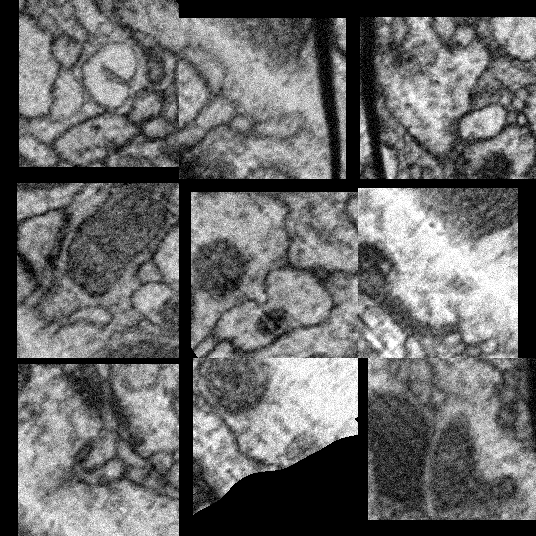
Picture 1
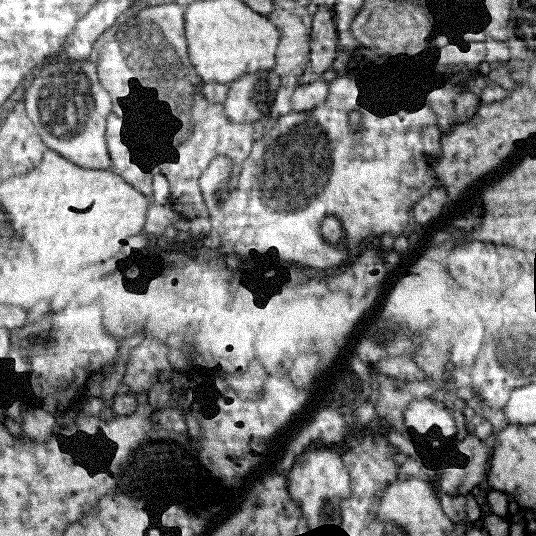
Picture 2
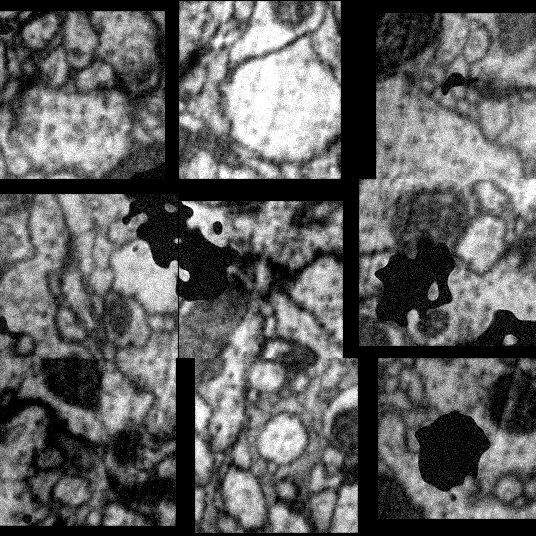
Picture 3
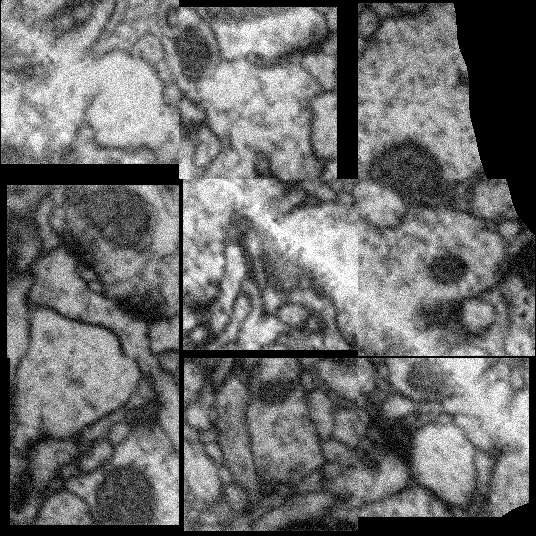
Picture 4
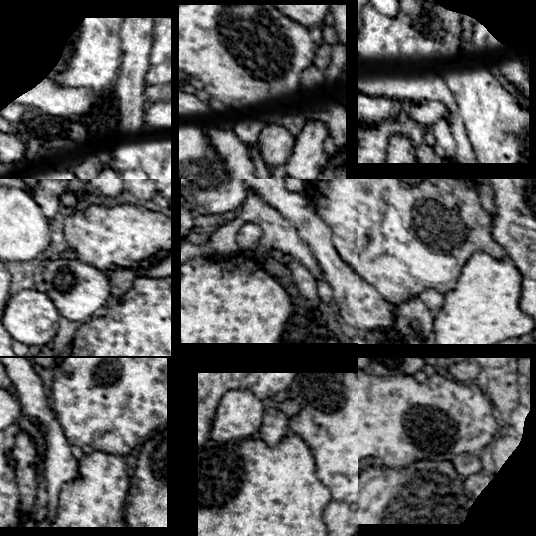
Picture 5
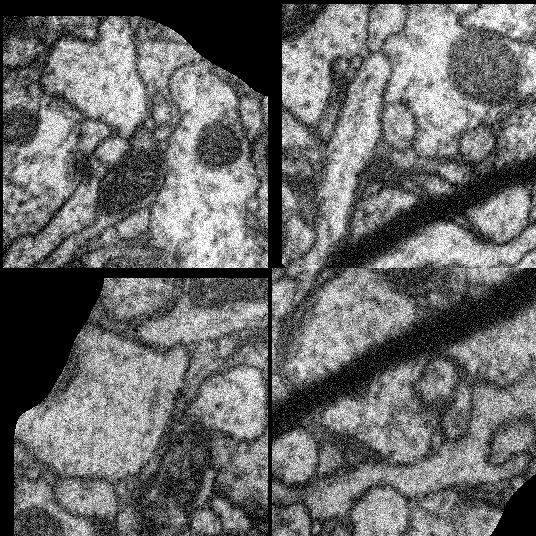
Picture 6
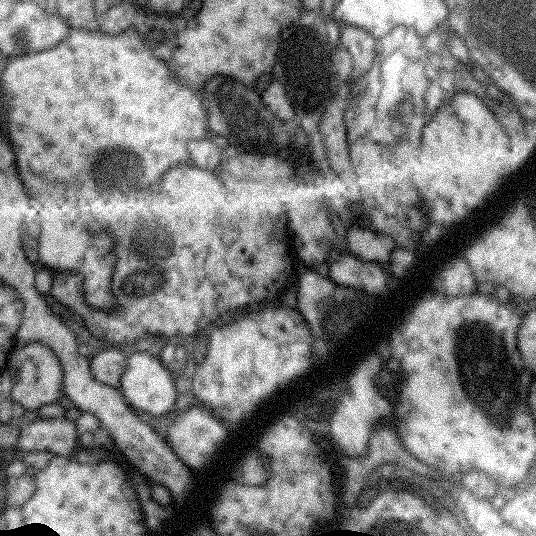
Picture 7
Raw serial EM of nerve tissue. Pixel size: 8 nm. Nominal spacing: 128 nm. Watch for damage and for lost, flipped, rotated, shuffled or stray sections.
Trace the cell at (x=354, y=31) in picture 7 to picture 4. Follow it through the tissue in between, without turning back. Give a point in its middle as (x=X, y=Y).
(x=167, y=154)

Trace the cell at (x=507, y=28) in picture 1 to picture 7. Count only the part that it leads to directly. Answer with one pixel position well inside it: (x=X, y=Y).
(x=191, y=187)

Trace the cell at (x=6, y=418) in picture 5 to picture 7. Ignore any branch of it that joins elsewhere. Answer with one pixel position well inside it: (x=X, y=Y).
(x=37, y=375)

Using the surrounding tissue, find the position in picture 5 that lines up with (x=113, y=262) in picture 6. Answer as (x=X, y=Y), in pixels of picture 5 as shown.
(x=319, y=331)

